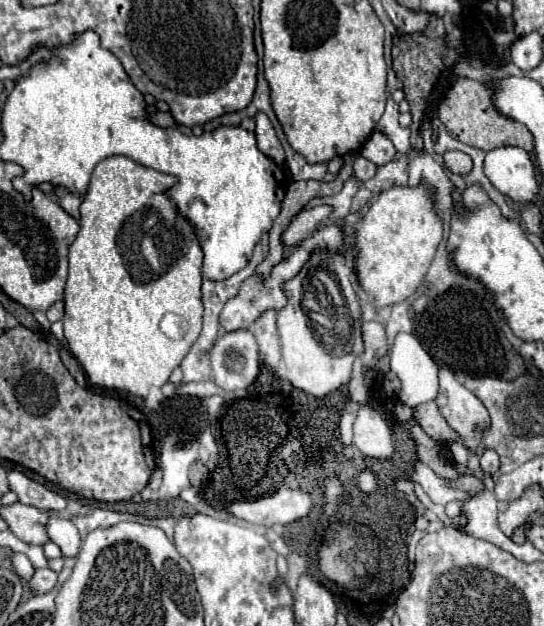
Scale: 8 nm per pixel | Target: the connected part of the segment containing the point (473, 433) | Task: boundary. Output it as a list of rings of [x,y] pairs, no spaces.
[[[449,367],[439,369],[439,395],[435,403],[447,423],[459,433],[463,445],[467,449],[477,449],[487,427],[487,409],[463,383],[457,381]]]

